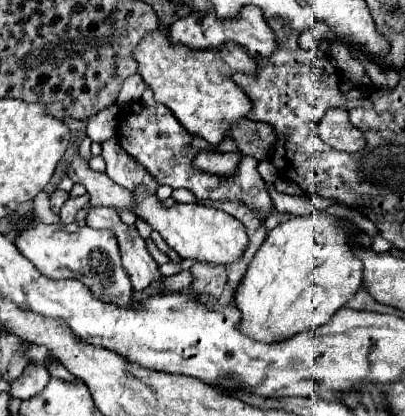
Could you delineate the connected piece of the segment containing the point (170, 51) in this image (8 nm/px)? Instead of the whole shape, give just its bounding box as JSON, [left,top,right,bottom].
[134,27,258,147]

